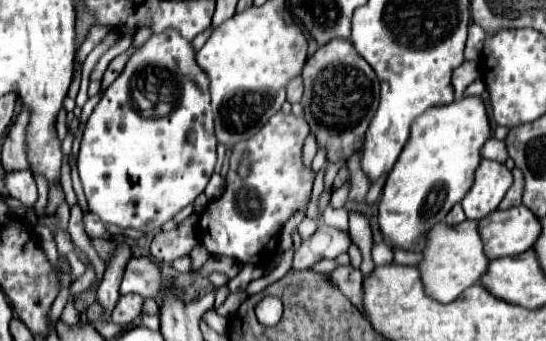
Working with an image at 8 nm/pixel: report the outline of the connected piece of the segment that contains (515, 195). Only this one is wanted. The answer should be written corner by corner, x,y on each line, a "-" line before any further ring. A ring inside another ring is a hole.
514,167
512,173
514,173
514,183
512,183
512,187
508,189
508,193
504,195
504,199
502,199
502,203
500,203
500,209
510,209
510,207
522,203
522,193
524,193
524,175
522,175
522,171
520,171
518,167

